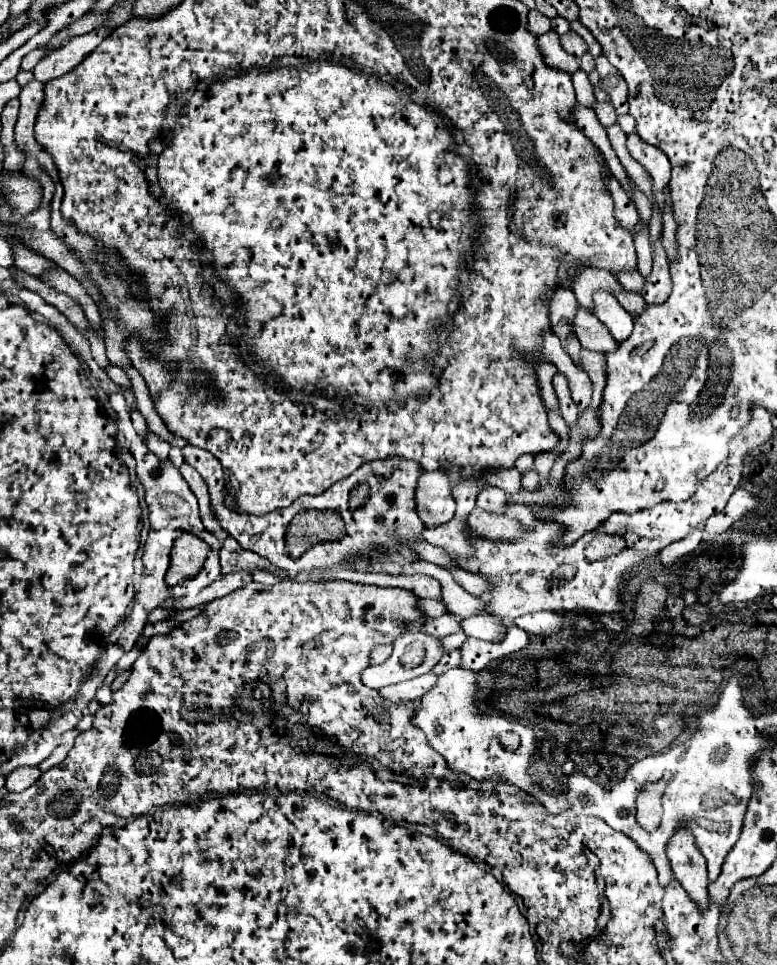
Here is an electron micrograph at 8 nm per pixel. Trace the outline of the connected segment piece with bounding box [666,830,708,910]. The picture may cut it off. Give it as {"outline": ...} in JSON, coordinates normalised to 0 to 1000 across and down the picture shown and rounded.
{"outline":[[[875,860],[860,877],[860,893],[867,904],[867,910],[878,916],[883,926],[898,937],[901,943],[911,941],[911,906],[909,891],[901,881],[893,877],[893,870],[883,860]]]}

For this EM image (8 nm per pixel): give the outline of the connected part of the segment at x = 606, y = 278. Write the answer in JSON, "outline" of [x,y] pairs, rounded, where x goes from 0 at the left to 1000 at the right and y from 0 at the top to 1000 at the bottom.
{"outline":[[[749,278],[736,290],[736,303],[741,305],[744,315],[759,324],[764,322],[763,305],[767,301],[790,301],[795,296],[795,290],[775,278]]]}

